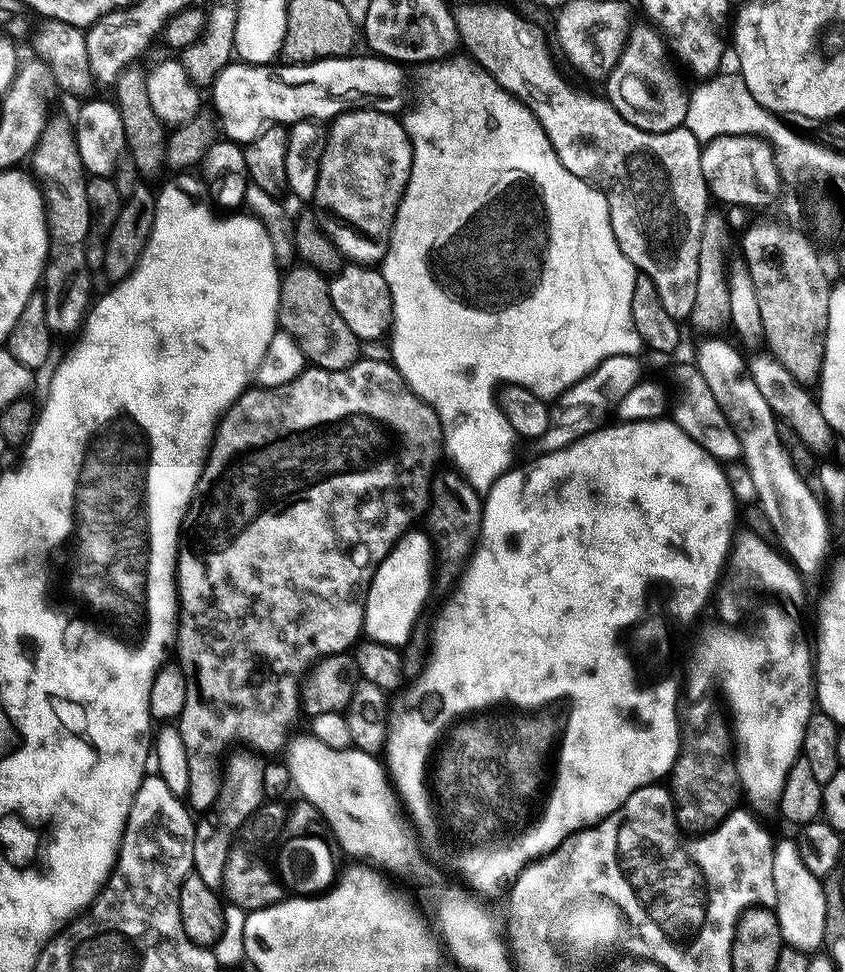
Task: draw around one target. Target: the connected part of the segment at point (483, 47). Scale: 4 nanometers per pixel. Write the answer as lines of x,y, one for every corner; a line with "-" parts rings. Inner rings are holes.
464,4
455,9
454,15
460,43
465,49
468,47
467,55
489,72
508,93
528,106
538,118
542,130
546,130
546,138
550,138
566,170
575,176
585,177
589,184
596,185
603,192
608,208
616,217
612,229
622,254
630,258
637,273
650,277
654,286
658,286
666,311
675,320
687,321
698,294
698,256
702,250
704,223
710,214
710,191
700,161
702,143
683,126
665,133
648,133
631,125
603,95
591,96
568,84
548,53
543,30
523,20
512,9
498,4
-
620,216
637,216
640,220
620,220

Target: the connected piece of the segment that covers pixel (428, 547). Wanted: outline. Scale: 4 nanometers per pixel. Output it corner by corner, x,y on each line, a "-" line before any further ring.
409,530
404,537
392,545
390,554
382,558
364,603
363,635
375,644
388,644
400,648
408,643
417,631
416,619
432,592
432,556
434,540
427,531

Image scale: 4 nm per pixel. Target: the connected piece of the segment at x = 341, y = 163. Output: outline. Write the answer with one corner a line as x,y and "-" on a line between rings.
354,108
351,112
343,112
331,121
330,127
332,137
331,134
327,137
325,152
320,160
314,204
317,204
317,209
325,208
332,215
333,224
329,223
326,231
338,246
341,257
372,266
383,261
388,249
396,211
410,178
412,143
403,123
393,113
376,112
373,108

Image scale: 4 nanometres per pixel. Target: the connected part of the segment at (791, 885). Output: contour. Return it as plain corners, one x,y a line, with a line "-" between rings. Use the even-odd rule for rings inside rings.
777,839
772,853
774,854
774,890
776,891
774,911
780,927
780,939
787,947
797,948
805,954
815,953
819,949
816,947
825,943
826,894
821,877
810,874
806,862
802,862
800,845
795,839

